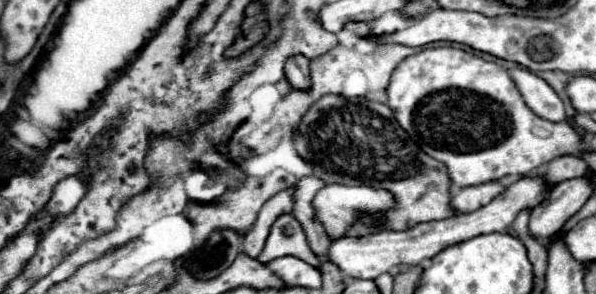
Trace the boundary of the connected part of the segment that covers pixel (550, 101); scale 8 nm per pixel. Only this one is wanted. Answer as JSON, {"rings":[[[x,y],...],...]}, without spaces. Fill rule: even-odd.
{"rings":[[[516,68],[510,72],[514,78],[522,98],[526,100],[528,108],[538,114],[544,120],[550,122],[564,122],[566,112],[560,96],[536,74],[532,74],[528,68]]]}

